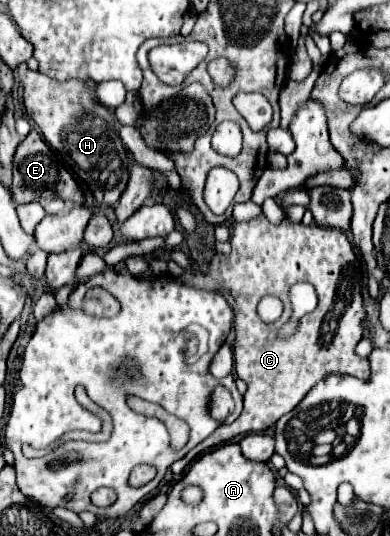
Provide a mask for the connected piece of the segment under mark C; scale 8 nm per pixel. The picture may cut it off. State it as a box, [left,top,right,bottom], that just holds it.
[172,215,370,475]

